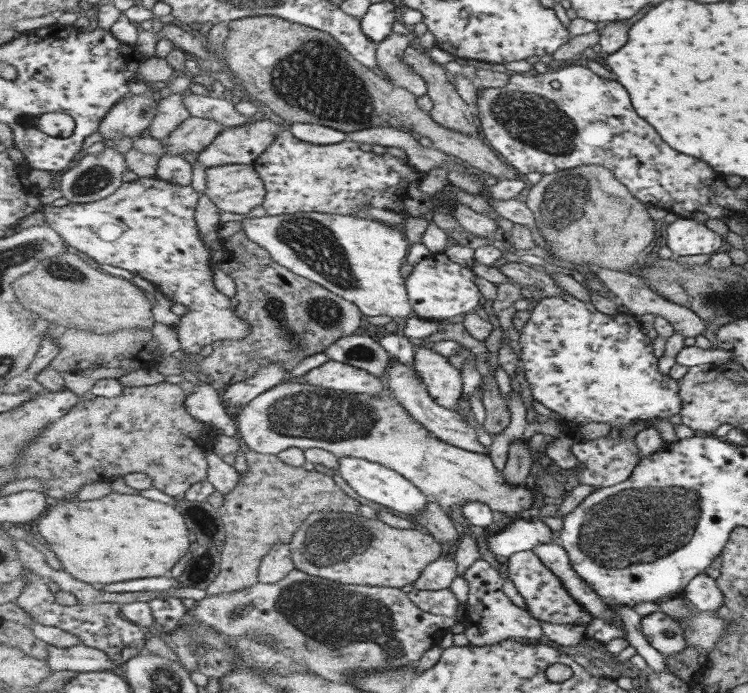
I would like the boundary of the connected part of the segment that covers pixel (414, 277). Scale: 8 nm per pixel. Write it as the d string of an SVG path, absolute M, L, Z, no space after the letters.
M443 252L429 254L413 266L406 278L409 300L412 302L418 320L439 321L453 316L465 315L477 310L481 300L481 290L475 284L475 274L471 268L449 260Z

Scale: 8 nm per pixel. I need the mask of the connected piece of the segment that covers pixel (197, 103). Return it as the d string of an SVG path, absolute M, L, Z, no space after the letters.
M186 92L184 104L192 116L215 119L223 123L225 128L237 127L255 121L255 119L239 113L236 110L235 104L218 97L189 94Z

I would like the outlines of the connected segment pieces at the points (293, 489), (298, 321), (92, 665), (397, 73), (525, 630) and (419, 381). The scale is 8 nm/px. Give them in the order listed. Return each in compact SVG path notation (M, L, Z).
M246 450L248 470L235 490L227 496L220 516L227 529L222 568L218 578L207 588L207 595L237 592L260 583L260 567L276 545L290 545L302 525L317 512L339 510L361 515L361 502L351 498L328 471L296 467L276 455Z
M245 230L225 238L223 243L225 259L220 261L219 269L235 282L236 294L231 302L238 316L251 323L251 332L243 340L219 340L210 344L213 352L197 368L211 378L212 384L223 389L253 378L273 362L285 362L285 370L293 372L305 358L325 353L333 342L343 336L353 336L359 330L363 314L353 301L281 266L261 244L249 240Z
M48 644L47 650L50 658L46 662L51 672L73 670L84 673L110 670L123 673L124 670L123 666L117 666L107 652L99 648L82 645L63 649Z
M392 34L383 40L378 47L377 57L379 69L387 74L387 78L396 84L396 88L405 88L417 97L428 95L428 84L413 68L404 62L404 53L415 44L415 34Z
M478 560L464 573L464 578L470 587L469 605L471 612L463 620L466 627L465 635L470 639L470 645L487 646L508 639L521 642L538 642L545 636L543 626L527 609L513 604L503 592L503 578L497 568L493 568L487 560Z
M394 358L394 360L391 360L391 366L389 366L387 372L385 372L387 373L387 387L391 389L391 391L395 393L395 397L401 400L401 403L409 409L409 413L411 413L417 421L421 421L421 424L425 425L437 438L471 452L489 454L489 448L479 442L479 434L477 434L477 430L471 426L471 422L465 421L460 411L454 411L441 406L441 404L437 404L431 394L429 394L428 386L419 373L415 374L415 371L418 370L413 370L411 366L405 366L401 360Z

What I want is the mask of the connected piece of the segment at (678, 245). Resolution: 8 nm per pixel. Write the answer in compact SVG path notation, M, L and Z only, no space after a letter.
M677 218L668 225L666 244L678 256L714 255L727 248L721 234L715 234L701 221L688 218Z

